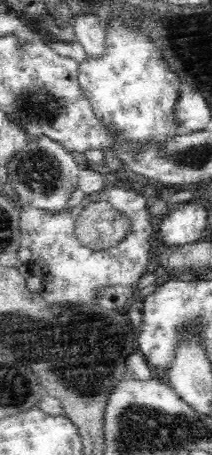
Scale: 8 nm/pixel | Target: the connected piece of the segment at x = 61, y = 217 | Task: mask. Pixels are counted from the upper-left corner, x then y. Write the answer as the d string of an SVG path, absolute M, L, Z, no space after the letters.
M109 187L95 191L92 201L107 201L115 210L132 217L131 233L118 246L97 250L83 246L77 239L76 221L83 209L87 207L81 201L77 207L57 211L51 215L45 210L35 210L20 203L20 230L22 240L30 249L31 257L27 263L30 273L42 279L42 289L46 291L46 300L53 303L94 303L94 291L101 285L124 285L137 287L147 265L151 261L151 236L154 234L149 221L147 195L135 191L125 191L119 187Z

